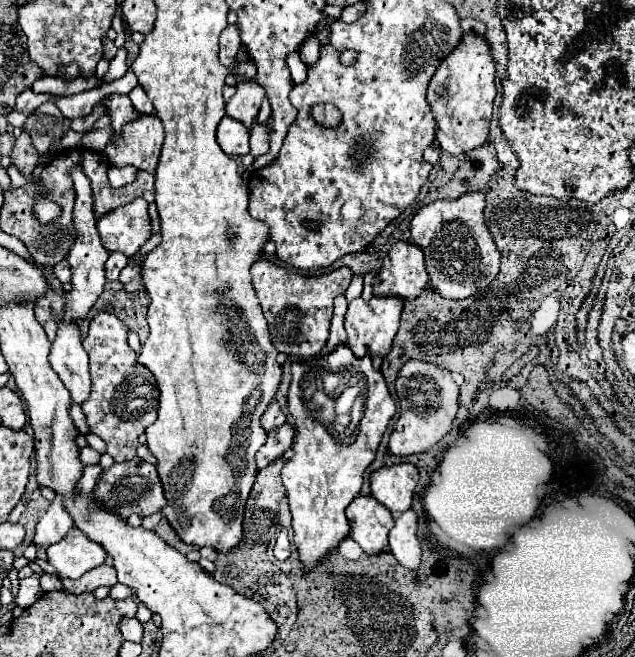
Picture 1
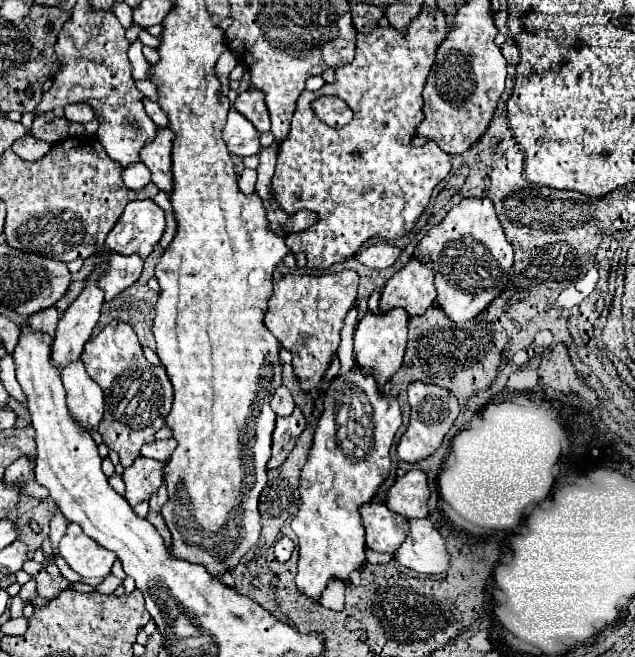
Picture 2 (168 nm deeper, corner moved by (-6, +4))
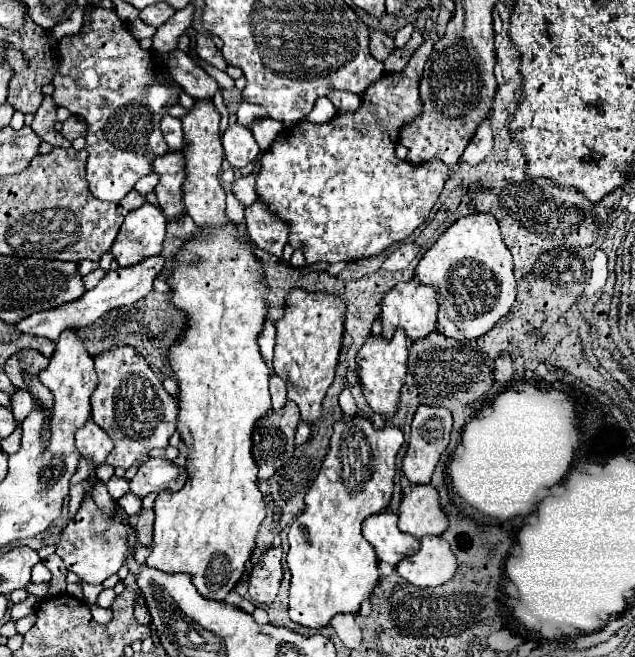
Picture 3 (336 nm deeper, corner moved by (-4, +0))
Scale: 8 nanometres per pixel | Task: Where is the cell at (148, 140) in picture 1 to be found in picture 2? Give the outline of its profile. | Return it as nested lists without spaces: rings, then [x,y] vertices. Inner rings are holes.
[[[160,127],[154,141],[146,143],[140,151],[142,163],[152,171],[152,183],[166,193],[172,191],[172,171],[170,171],[172,141],[174,141],[172,131],[168,127]]]

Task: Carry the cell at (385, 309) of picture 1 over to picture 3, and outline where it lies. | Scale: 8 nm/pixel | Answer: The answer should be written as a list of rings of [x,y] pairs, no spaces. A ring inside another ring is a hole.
[[[402,331],[394,333],[394,339],[386,341],[384,337],[370,335],[368,341],[362,345],[356,363],[358,363],[358,377],[362,383],[364,397],[374,413],[380,413],[386,421],[390,421],[398,411],[400,401],[400,389],[406,381],[406,361],[408,361],[408,345],[410,341]]]

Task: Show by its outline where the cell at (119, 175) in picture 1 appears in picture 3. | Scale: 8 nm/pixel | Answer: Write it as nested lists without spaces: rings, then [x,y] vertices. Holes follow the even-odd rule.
[[[150,173],[150,175],[142,177],[142,179],[136,183],[136,189],[138,189],[142,195],[146,195],[146,193],[152,193],[152,191],[156,189],[156,185],[158,185],[158,177],[156,177],[156,173]]]

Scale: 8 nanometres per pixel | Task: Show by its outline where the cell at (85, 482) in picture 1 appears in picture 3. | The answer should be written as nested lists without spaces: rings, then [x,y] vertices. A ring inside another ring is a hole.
[[[128,493],[128,495],[124,495],[122,499],[118,499],[118,505],[120,505],[128,515],[136,515],[136,513],[140,513],[140,509],[142,509],[142,499],[140,499],[138,495],[134,495],[134,493]]]

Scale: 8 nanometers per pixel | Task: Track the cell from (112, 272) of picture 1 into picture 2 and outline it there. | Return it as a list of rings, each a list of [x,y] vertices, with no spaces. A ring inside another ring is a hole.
[[[110,253],[110,269],[108,273],[98,281],[98,287],[104,289],[106,301],[110,301],[114,295],[130,287],[134,281],[138,281],[142,273],[144,261],[138,255],[116,255]]]

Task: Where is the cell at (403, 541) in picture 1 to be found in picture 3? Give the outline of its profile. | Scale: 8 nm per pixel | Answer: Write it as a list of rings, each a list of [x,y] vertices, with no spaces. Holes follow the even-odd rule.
[[[442,537],[422,539],[420,545],[420,551],[398,563],[396,571],[418,587],[438,587],[450,581],[458,567],[450,545]]]

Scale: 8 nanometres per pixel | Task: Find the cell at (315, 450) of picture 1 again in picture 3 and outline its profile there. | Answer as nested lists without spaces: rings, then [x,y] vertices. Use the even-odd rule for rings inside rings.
[[[354,417],[352,421],[342,419],[334,425],[334,435],[330,439],[330,453],[322,463],[318,477],[314,479],[308,495],[306,509],[292,523],[288,531],[290,549],[288,549],[288,569],[292,573],[290,583],[290,601],[288,615],[294,623],[306,629],[322,629],[330,625],[332,617],[338,613],[358,613],[360,605],[370,599],[374,587],[378,585],[378,557],[370,543],[362,537],[362,521],[374,513],[380,513],[388,507],[394,491],[396,475],[396,455],[404,443],[402,431],[386,425],[376,431],[372,423],[364,417]]]

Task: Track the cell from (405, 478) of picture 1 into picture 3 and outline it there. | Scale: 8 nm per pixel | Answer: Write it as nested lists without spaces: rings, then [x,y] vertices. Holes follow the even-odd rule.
[[[412,485],[412,491],[400,503],[398,527],[416,539],[442,535],[448,529],[448,515],[440,507],[434,485]]]

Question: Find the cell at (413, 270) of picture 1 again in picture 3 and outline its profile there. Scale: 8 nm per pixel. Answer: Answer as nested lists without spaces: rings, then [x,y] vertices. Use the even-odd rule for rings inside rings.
[[[414,279],[408,283],[398,283],[390,293],[386,293],[382,303],[382,315],[380,315],[384,327],[382,335],[384,339],[392,339],[394,329],[402,327],[410,341],[424,339],[432,331],[436,331],[436,313],[438,313],[438,301],[436,301],[436,291],[432,287],[426,287]]]

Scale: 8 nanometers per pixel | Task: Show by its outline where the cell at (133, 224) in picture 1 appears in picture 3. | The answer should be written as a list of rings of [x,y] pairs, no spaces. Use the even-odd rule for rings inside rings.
[[[144,203],[140,209],[126,215],[110,251],[120,267],[130,267],[146,257],[158,255],[162,251],[164,235],[166,219],[162,209],[158,205]]]

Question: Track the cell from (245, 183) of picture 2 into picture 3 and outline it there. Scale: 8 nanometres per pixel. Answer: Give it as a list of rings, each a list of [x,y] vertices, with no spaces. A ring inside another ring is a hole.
[[[228,193],[226,215],[228,215],[232,221],[236,219],[236,223],[242,223],[242,219],[244,219],[244,207],[242,207],[242,203],[240,203],[232,193]]]

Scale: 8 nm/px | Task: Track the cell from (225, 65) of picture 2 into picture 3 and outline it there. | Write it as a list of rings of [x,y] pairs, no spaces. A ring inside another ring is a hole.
[[[234,123],[226,129],[222,135],[222,147],[224,147],[224,157],[234,169],[242,169],[248,163],[252,163],[258,155],[258,143],[252,137],[252,131]]]

